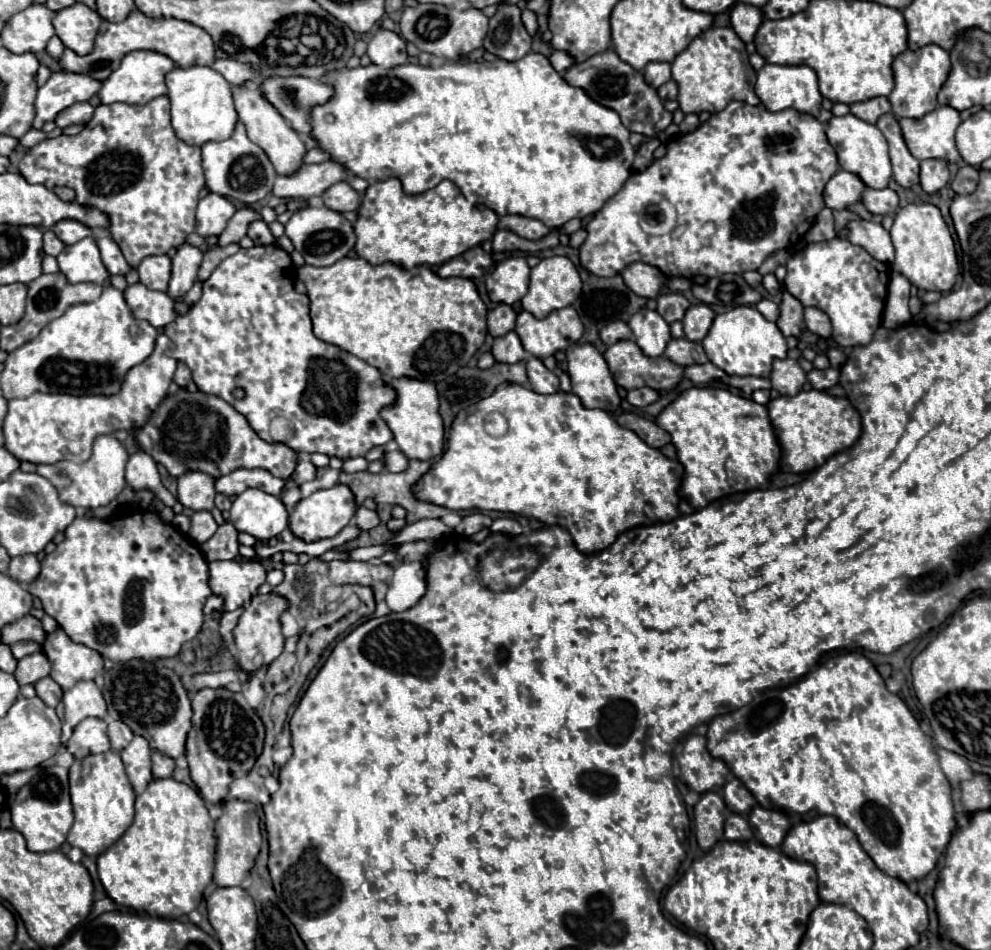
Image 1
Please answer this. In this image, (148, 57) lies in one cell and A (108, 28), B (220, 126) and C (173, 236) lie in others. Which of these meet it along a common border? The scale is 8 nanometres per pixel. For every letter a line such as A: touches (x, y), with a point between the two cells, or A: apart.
A: touches (140, 49)
B: touches (165, 80)
C: touches (134, 104)

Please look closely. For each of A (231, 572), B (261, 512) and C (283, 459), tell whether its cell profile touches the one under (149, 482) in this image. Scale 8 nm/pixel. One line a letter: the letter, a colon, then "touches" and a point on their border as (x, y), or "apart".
A: apart
B: apart
C: touches (149, 454)

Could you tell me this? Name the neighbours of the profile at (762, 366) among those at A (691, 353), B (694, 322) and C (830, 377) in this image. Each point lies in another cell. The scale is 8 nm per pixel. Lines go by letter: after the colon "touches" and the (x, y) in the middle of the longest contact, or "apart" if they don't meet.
A: touches (704, 351)
B: touches (710, 327)
C: apart

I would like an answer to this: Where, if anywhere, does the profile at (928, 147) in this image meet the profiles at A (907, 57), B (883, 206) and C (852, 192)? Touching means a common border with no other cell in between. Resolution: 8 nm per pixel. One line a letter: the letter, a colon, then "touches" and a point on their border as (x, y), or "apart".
A: touches (920, 117)
B: apart
C: apart

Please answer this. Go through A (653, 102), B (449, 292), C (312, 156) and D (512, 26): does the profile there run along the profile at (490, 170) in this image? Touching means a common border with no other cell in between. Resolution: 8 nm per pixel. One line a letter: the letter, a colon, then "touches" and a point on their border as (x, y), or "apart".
A: touches (597, 102)
B: apart
C: touches (326, 150)
D: touches (515, 60)

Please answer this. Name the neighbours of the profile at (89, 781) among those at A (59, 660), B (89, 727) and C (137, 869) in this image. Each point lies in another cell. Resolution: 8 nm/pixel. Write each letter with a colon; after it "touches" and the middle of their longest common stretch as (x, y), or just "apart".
A: apart
B: touches (93, 753)
C: touches (115, 840)

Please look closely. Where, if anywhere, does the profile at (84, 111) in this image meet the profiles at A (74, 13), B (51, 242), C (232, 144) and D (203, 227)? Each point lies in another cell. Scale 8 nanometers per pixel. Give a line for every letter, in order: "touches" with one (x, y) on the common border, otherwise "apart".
A: apart
B: apart
C: apart
D: apart

